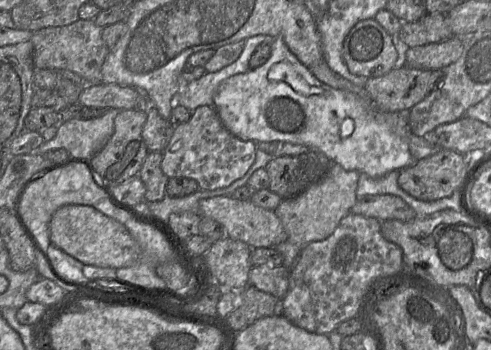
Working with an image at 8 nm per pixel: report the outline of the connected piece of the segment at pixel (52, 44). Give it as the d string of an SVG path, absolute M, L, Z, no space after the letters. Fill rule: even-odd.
M78 19L66 26L47 27L33 32L29 41L34 47L34 68L69 70L78 74L85 84L102 83L101 69L110 52L110 48L102 39L103 28L94 20Z

